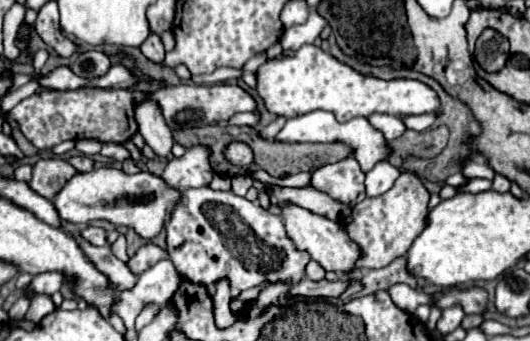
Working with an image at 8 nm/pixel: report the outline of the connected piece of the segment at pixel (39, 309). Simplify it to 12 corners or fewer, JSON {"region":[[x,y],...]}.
{"region":[[49,295],[31,299],[25,319],[39,323],[55,311]]}

